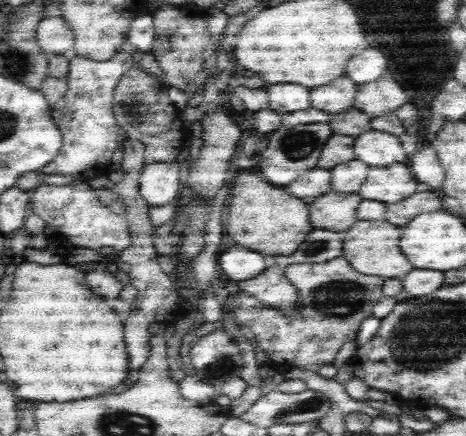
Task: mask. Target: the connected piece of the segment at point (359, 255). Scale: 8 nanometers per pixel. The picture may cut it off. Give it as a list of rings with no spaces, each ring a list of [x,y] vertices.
[[[357,220],[349,231],[345,232],[345,245],[343,245],[343,257],[351,263],[351,267],[363,275],[379,275],[379,277],[395,277],[403,279],[407,273],[413,271],[413,265],[405,259],[405,255],[399,249],[403,229],[395,227],[391,223],[383,221],[359,221]]]

